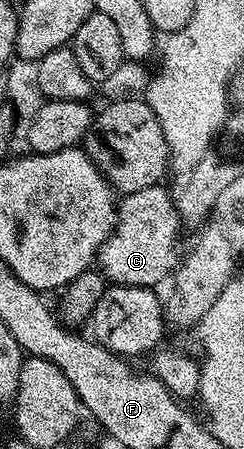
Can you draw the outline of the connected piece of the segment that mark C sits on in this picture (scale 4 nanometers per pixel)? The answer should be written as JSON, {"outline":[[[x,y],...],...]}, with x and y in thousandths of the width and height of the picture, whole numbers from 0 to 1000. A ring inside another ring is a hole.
{"outline":[[[643,410],[615,419],[582,419],[582,428],[512,432],[488,443],[475,461],[475,506],[434,537],[410,546],[402,592],[447,630],[484,637],[598,637],[652,639],[652,628],[672,617],[717,604],[746,575],[746,557],[721,550],[721,537],[738,530],[738,503],[746,488],[721,470],[721,443],[709,425],[684,423],[684,412]]]}

